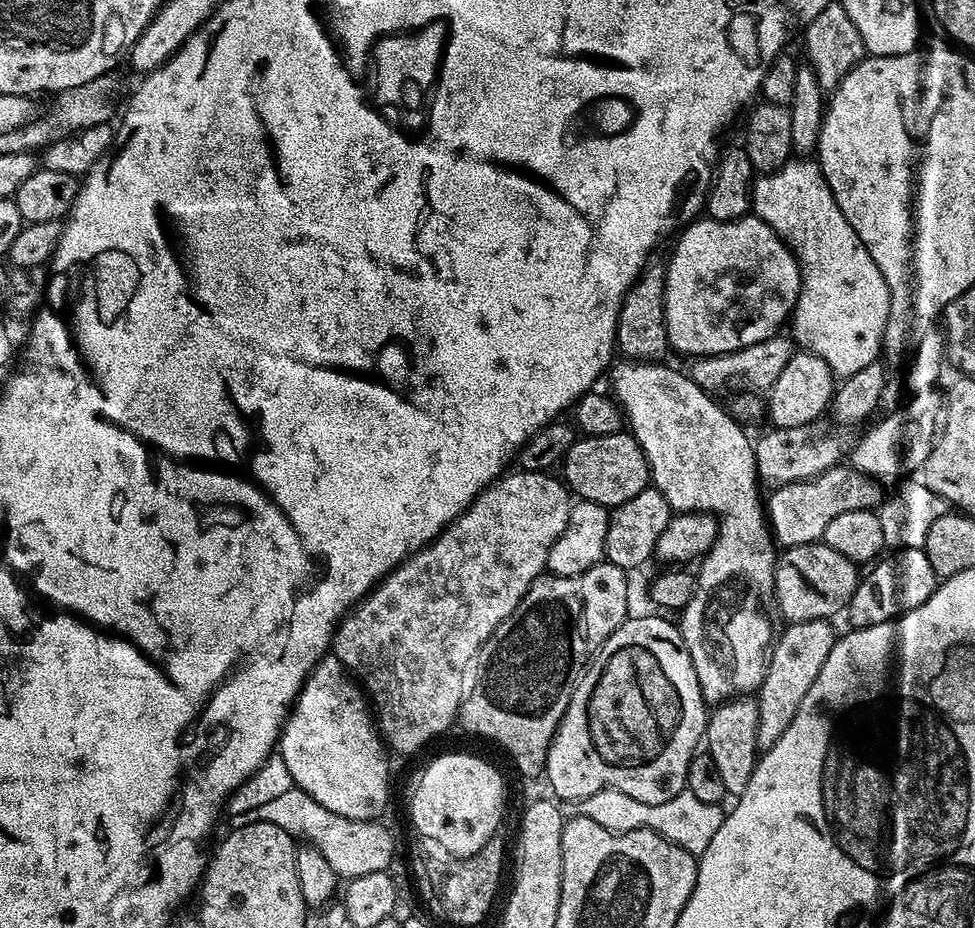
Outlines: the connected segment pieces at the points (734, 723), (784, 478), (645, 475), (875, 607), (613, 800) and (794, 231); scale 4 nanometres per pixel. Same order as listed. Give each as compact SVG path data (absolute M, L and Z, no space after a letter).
M748 696L736 697L717 705L708 717L704 739L706 752L717 764L725 793L731 797L738 798L745 792L750 782L750 775L756 768L759 753L757 724L756 700Z
M813 422L811 424L803 424L802 426L794 426L793 428L772 428L759 441L755 441L756 449L756 474L761 485L769 484L769 489L775 490L793 484L799 480L812 480L818 474L822 474L826 470L837 467L841 463L840 460L845 459L846 448L844 452L844 440L840 437L841 429L832 426L828 429L824 422Z
M624 430L605 436L581 435L565 454L563 468L562 479L565 485L579 499L598 502L609 510L622 502L630 502L634 494L642 494L642 490L650 484L650 469L646 458L636 439Z
M923 547L899 549L888 555L873 563L867 569L868 573L863 573L850 598L846 617L848 616L852 628L878 626L887 620L895 620L897 616L905 616L910 610L922 606L922 602L926 602L930 594L934 594L938 577L934 566L930 566L930 558L926 558Z
M603 788L598 794L590 794L590 798L579 801L579 815L590 818L590 822L598 822L598 826L606 826L611 832L629 832L639 828L648 828L651 832L657 832L668 840L682 845L687 852L695 857L700 857L710 846L714 834L718 834L718 826L722 826L725 813L717 805L701 802L694 794L682 791L670 802L661 804L647 804L638 802L638 798L630 798L630 794L622 794L622 790Z
M789 158L776 171L757 175L752 186L752 207L750 212L751 215L758 217L759 220L765 220L779 234L781 240L787 244L788 249L796 255L796 260L800 264L800 293L796 299L796 307L793 308L790 317L790 328L792 324L791 339L803 351L813 352L818 358L822 358L822 362L826 362L830 366L833 377L836 378L853 376L858 374L858 370L877 363L878 357L882 352L884 331L890 314L890 290L886 286L886 278L882 278L882 270L878 270L878 266L874 266L874 258L870 258L866 246L862 246L858 234L854 234L854 226L850 226L850 222L846 222L846 214L842 214L842 210L838 210L838 202L822 174L819 163L812 158Z

